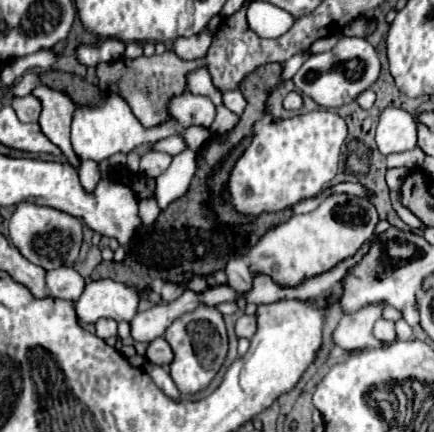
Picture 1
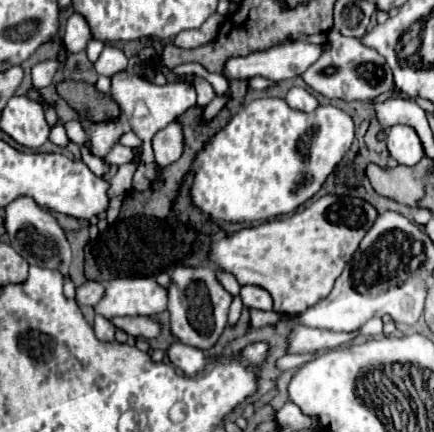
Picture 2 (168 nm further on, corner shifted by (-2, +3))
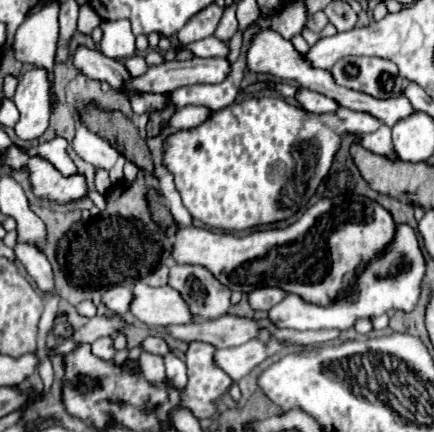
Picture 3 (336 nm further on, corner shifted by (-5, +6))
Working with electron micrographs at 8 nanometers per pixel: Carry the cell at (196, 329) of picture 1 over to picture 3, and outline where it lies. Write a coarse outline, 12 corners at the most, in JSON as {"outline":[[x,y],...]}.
{"outline":[[174,264],[168,284],[190,312],[214,320],[230,290],[206,268]]}

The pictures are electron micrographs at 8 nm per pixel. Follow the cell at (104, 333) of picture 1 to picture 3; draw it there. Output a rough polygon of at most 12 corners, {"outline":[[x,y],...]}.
{"outline":[[100,338],[90,348],[104,362],[112,360],[116,350],[112,338]]}

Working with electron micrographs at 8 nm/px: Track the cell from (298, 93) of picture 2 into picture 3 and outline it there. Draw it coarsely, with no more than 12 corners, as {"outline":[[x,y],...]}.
{"outline":[[306,90],[298,92],[298,102],[314,114],[336,112],[336,100]]}

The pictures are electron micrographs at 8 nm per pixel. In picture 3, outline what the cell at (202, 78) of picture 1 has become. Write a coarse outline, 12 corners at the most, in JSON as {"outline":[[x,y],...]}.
{"outline":[[140,54],[126,58],[124,68],[132,76],[146,72],[146,60]]}

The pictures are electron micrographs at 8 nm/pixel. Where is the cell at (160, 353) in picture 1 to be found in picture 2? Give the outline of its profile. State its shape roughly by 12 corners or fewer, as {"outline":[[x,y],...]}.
{"outline":[[173,341],[167,357],[187,375],[205,365],[205,353]]}

